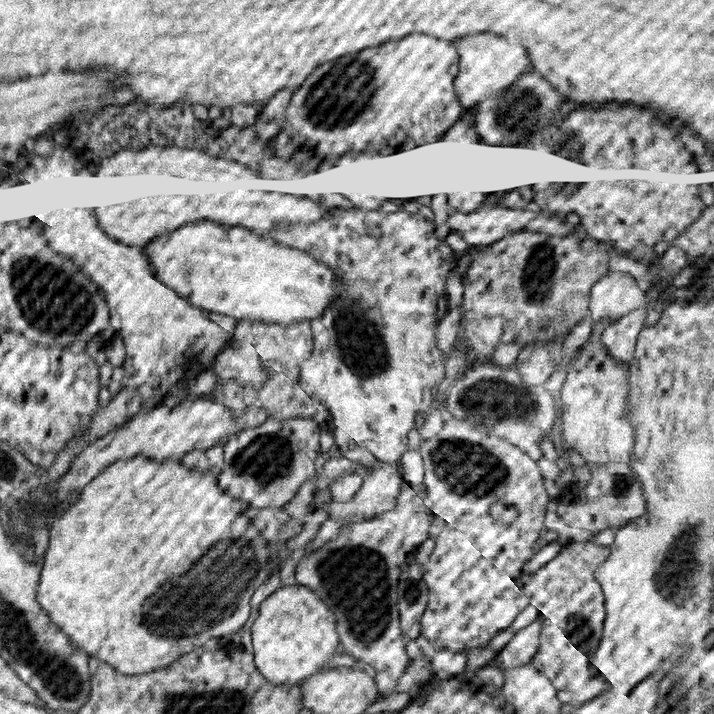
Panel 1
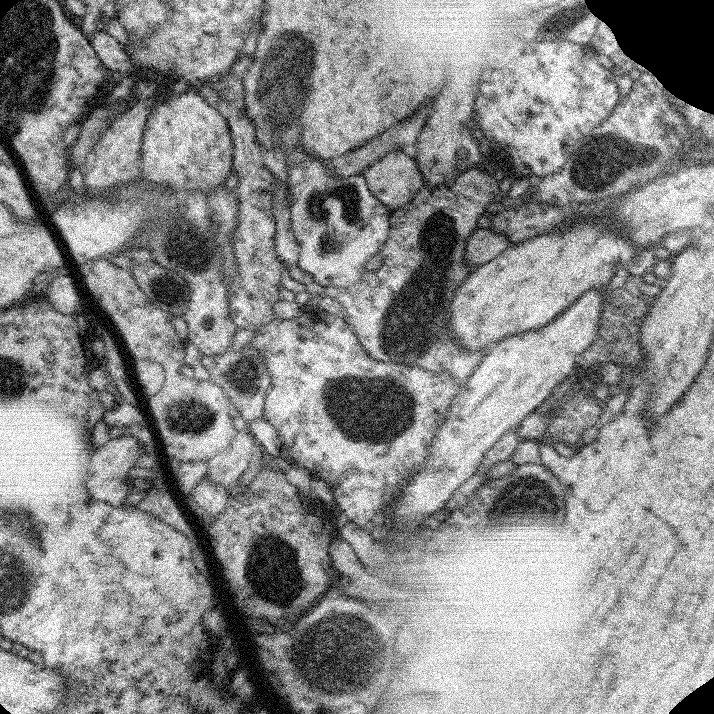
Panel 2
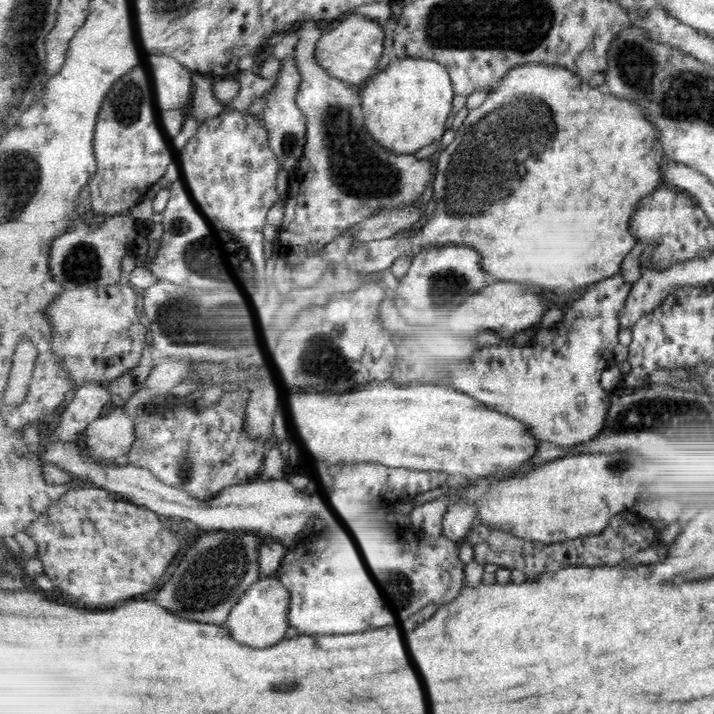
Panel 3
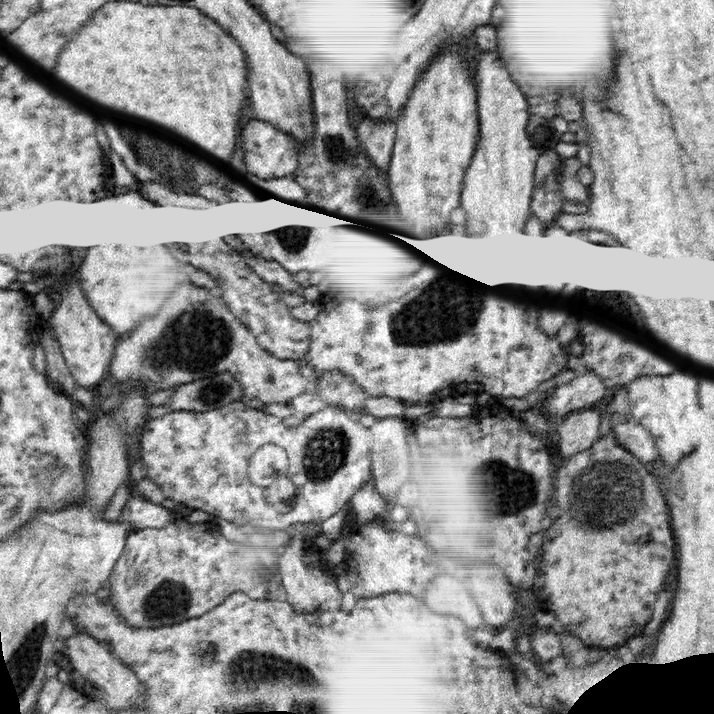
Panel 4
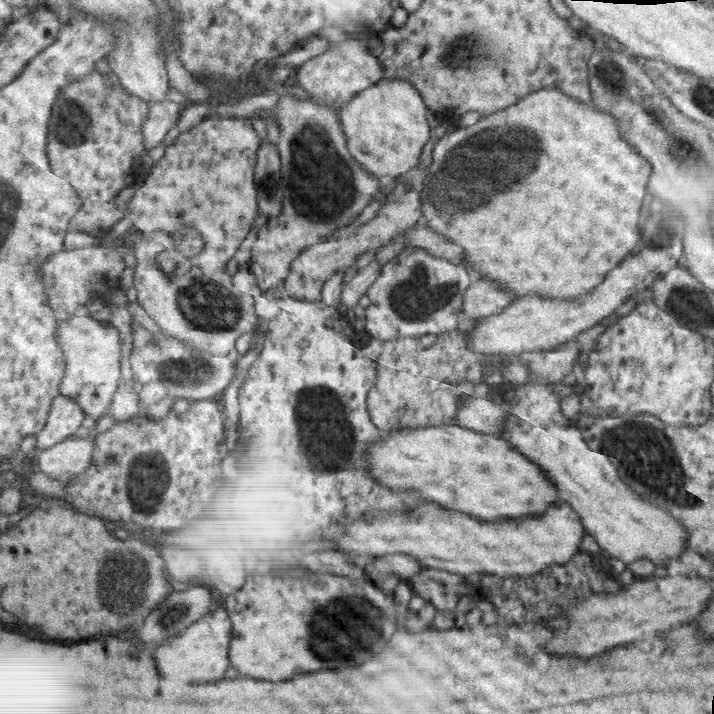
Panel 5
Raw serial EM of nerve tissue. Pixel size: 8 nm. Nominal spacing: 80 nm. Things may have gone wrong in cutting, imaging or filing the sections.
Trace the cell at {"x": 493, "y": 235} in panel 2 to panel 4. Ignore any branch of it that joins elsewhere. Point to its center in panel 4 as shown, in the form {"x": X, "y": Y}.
{"x": 378, "y": 138}

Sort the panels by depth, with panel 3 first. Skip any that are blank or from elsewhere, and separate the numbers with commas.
3, 1, 5, 4, 2

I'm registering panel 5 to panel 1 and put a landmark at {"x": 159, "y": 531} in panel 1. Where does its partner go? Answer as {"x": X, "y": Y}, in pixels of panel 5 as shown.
{"x": 526, "y": 235}

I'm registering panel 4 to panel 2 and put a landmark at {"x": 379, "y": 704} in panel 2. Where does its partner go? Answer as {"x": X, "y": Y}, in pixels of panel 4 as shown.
{"x": 668, "y": 501}

